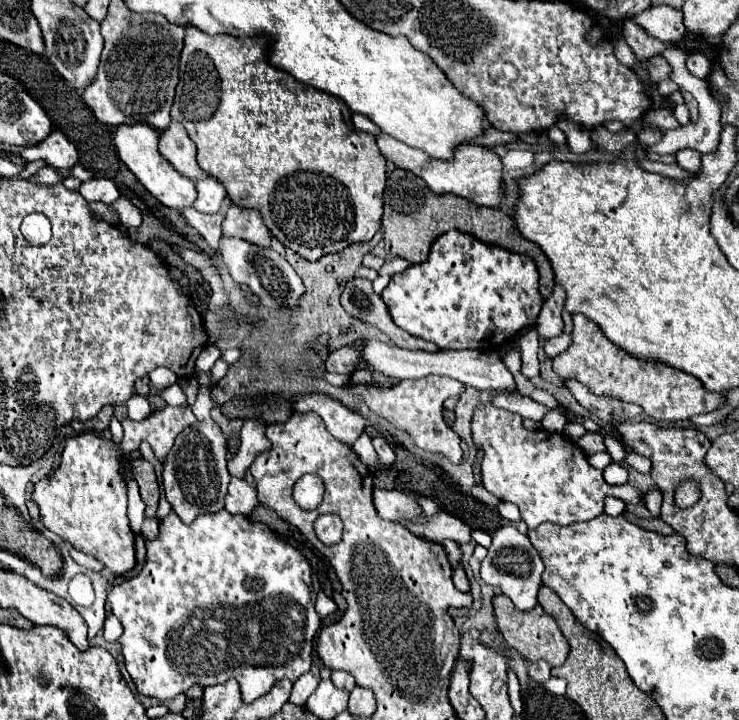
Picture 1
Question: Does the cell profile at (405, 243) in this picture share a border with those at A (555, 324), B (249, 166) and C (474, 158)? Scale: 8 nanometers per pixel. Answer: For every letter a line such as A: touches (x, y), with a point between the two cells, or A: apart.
A: touches (551, 292)
B: touches (382, 201)
C: touches (444, 193)

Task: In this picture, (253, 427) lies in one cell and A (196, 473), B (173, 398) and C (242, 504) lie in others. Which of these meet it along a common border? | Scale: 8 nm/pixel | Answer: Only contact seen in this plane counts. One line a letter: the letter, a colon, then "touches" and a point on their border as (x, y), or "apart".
A: touches (227, 469)
B: apart
C: touches (238, 478)

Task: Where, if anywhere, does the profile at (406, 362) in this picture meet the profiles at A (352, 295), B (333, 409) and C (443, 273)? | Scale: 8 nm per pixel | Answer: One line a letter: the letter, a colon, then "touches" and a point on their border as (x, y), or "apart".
A: touches (413, 349)
B: apart
C: touches (470, 349)

